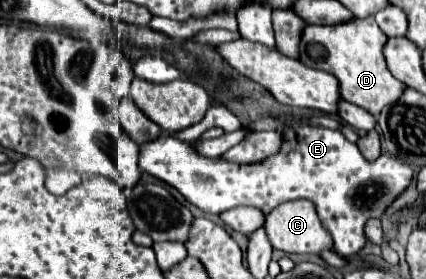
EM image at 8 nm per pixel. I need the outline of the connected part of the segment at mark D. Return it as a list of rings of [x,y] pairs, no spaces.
[[[372,16],[362,20],[354,18],[334,26],[306,26],[306,30],[302,30],[300,62],[334,74],[340,82],[340,94],[346,102],[368,110],[372,116],[378,116],[384,106],[396,102],[406,90],[406,84],[396,80],[386,66],[382,54],[386,40],[388,38],[380,32]]]

